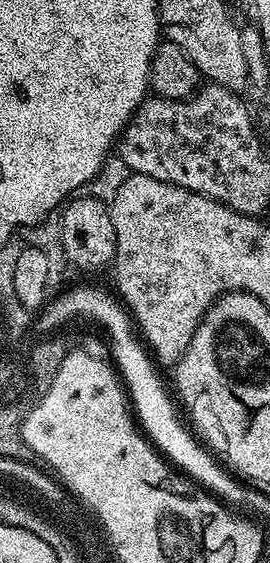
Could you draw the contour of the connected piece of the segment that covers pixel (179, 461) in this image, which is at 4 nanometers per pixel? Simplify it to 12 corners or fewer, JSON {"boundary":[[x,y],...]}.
{"boundary":[[79,283],[38,312],[35,329],[99,319],[142,432],[208,490],[241,482],[181,424],[120,300]]}

